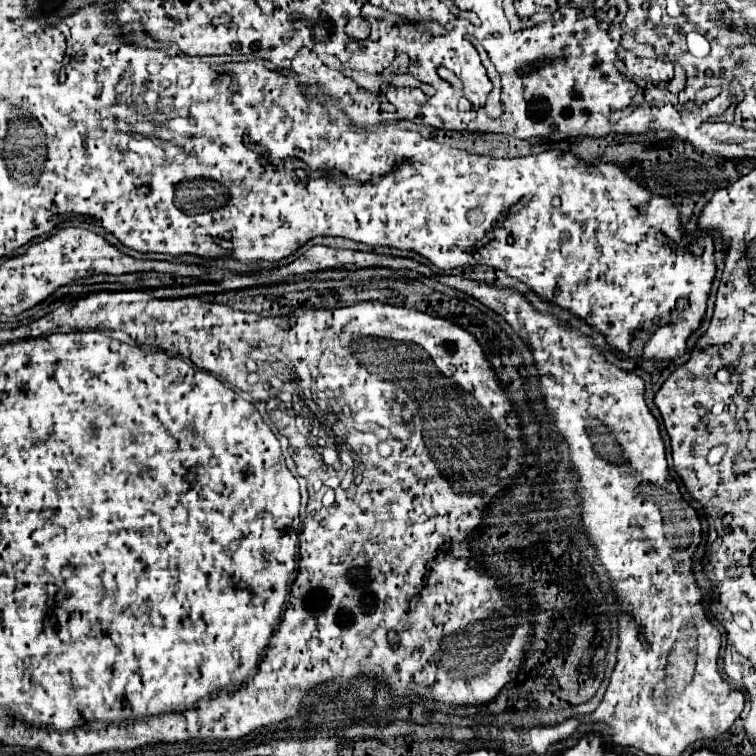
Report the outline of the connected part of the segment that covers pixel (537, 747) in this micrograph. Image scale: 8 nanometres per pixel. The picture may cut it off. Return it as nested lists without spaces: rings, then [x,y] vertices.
[[[562,723],[556,727],[532,727],[528,731],[530,735],[530,751],[526,753],[536,753],[536,755],[544,755],[548,751],[550,745],[568,739],[582,723]]]

